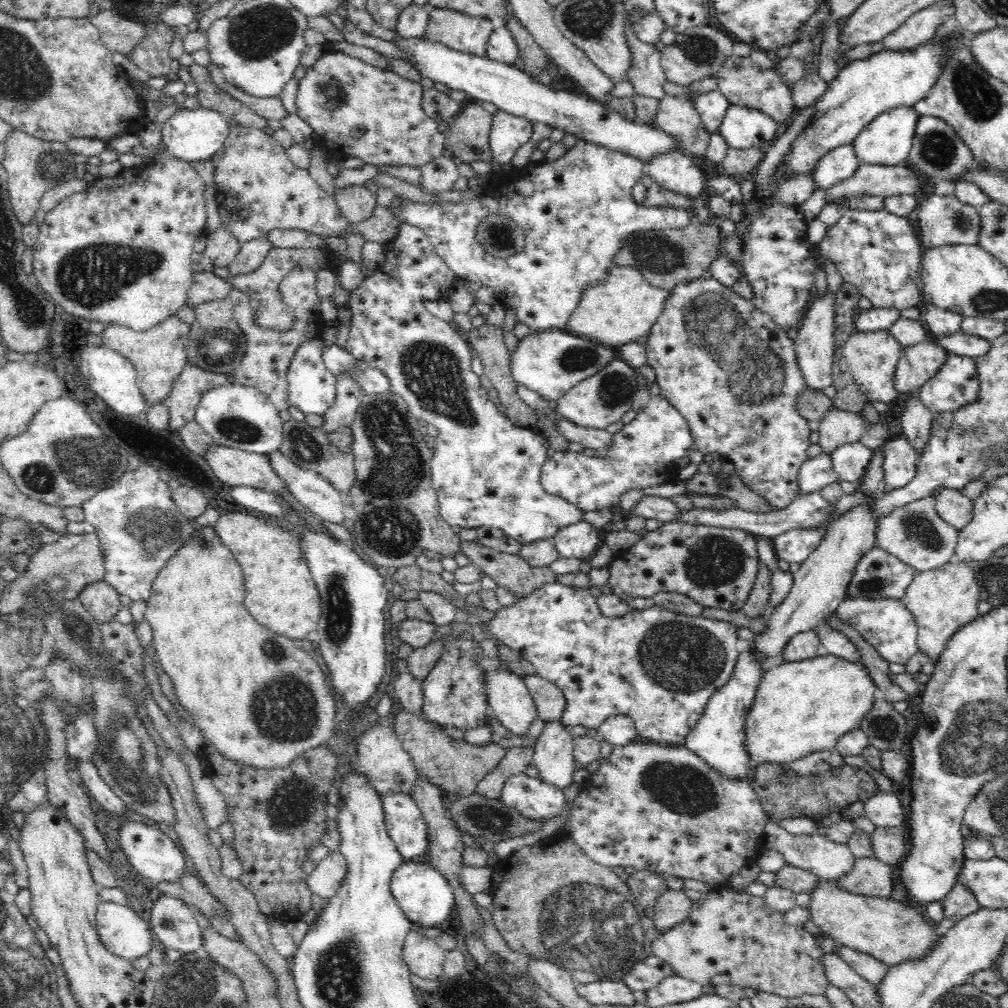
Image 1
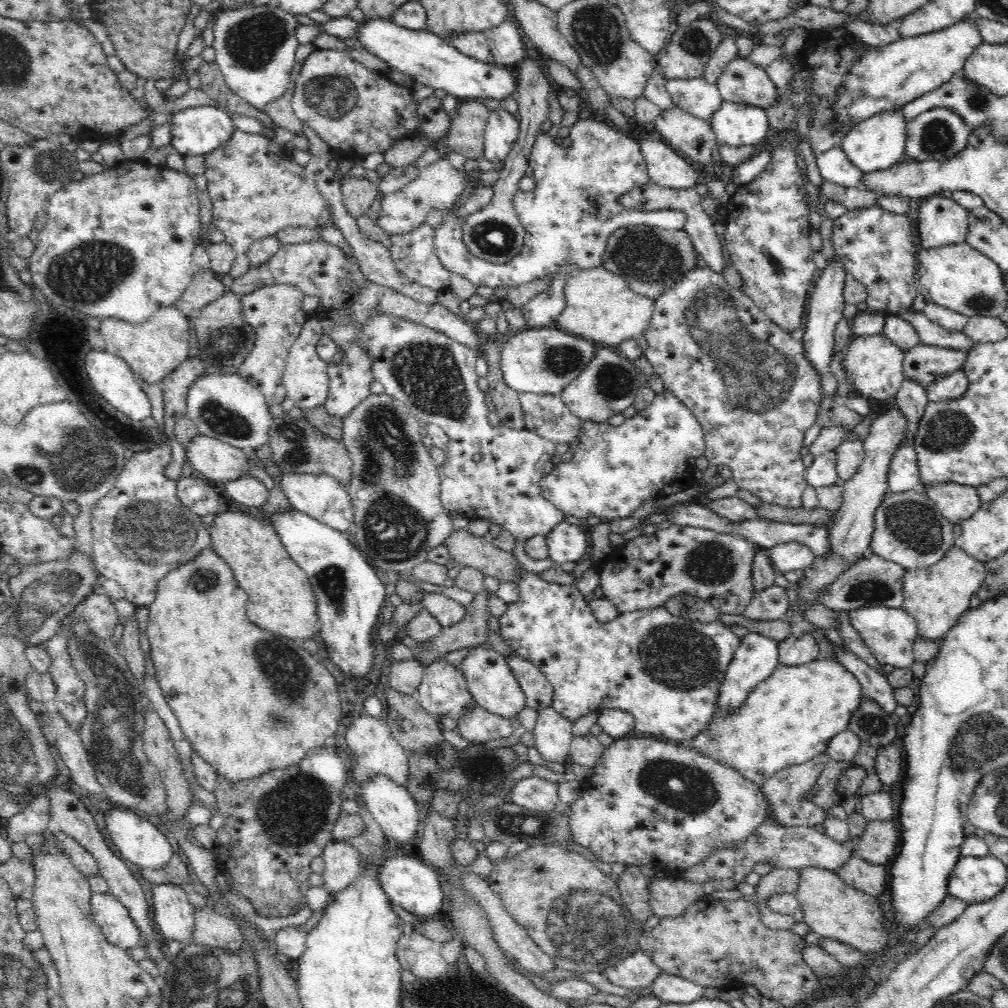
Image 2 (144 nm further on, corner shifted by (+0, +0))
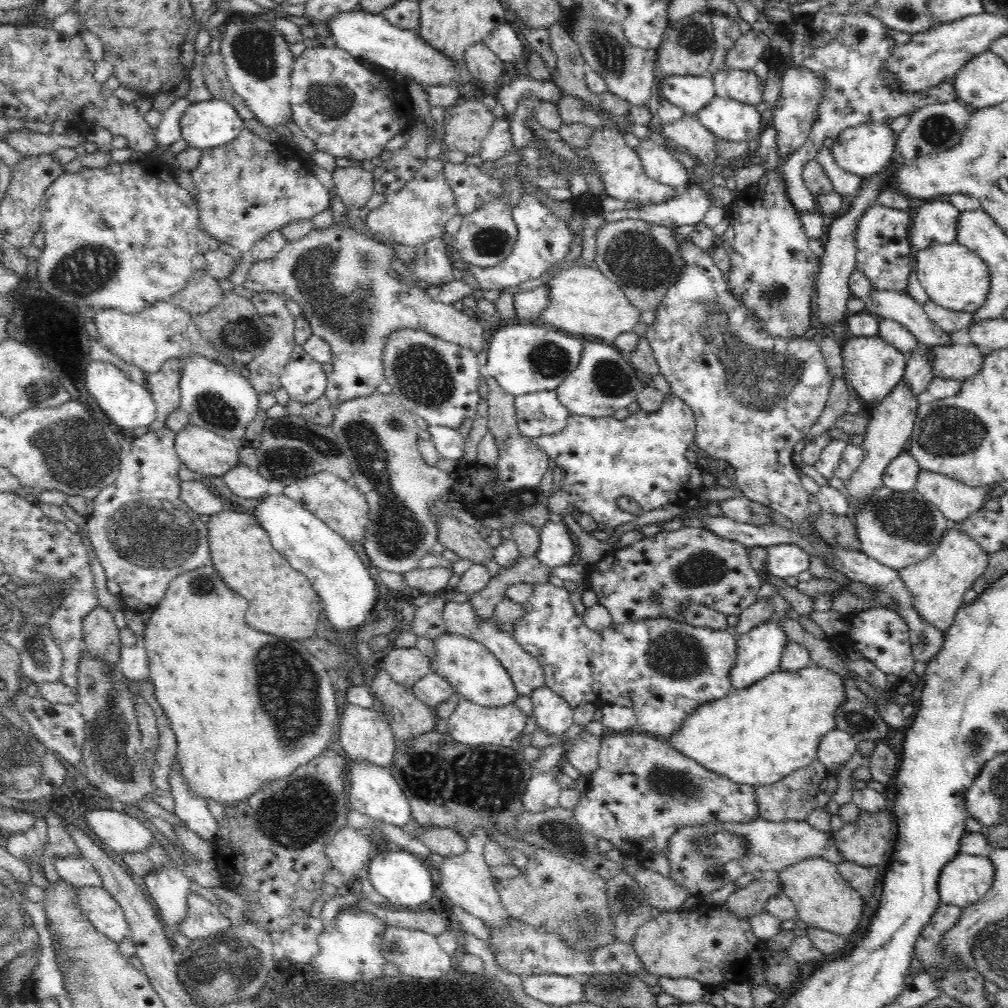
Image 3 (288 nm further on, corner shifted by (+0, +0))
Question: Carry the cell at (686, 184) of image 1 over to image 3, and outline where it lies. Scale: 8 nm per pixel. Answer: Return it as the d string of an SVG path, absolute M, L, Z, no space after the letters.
M640 140L638 148L634 148L634 152L638 154L642 168L646 170L650 180L656 180L668 188L686 188L692 178L688 174L688 170L662 146L658 146L656 142L648 140Z

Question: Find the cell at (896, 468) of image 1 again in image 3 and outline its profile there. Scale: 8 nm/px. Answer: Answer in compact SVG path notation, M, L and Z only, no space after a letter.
M904 452L888 464L886 474L882 476L884 486L888 486L896 492L912 492L918 484L920 470L922 470L920 464L916 464L916 460Z

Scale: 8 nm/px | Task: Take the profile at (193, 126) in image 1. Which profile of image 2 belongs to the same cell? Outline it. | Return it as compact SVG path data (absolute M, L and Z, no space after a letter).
M196 106L172 116L172 146L182 156L204 156L226 144L236 130L230 110Z

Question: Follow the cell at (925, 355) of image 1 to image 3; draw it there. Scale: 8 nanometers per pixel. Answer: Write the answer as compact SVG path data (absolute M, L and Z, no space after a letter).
M946 344L936 346L932 350L932 368L934 376L940 376L944 380L958 380L966 382L976 376L984 366L984 356L978 346L964 346L964 344Z

